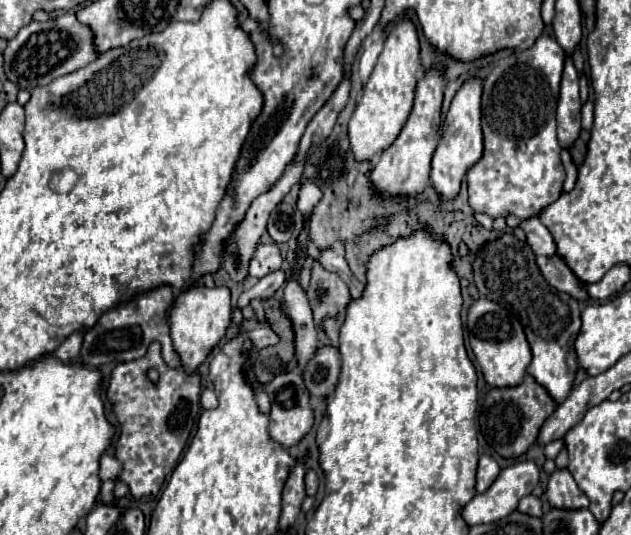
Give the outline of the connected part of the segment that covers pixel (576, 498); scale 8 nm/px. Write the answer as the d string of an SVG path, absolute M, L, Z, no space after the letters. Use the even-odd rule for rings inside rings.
M567 468L555 470L551 474L545 496L547 496L547 500L553 508L577 510L577 508L587 508L589 506L587 496L577 488L577 482L573 480L573 476Z

